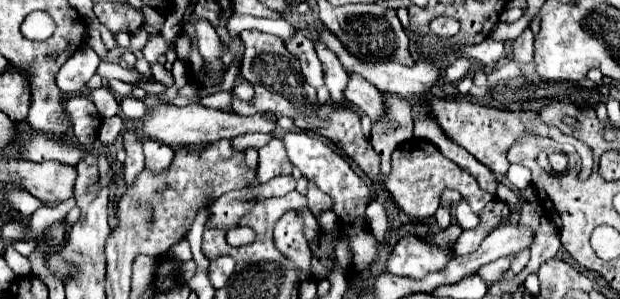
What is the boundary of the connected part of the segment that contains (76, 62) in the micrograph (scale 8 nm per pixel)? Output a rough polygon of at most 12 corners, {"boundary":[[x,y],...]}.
{"boundary":[[89,45],[57,73],[59,89],[79,93],[97,73],[99,55]]}

